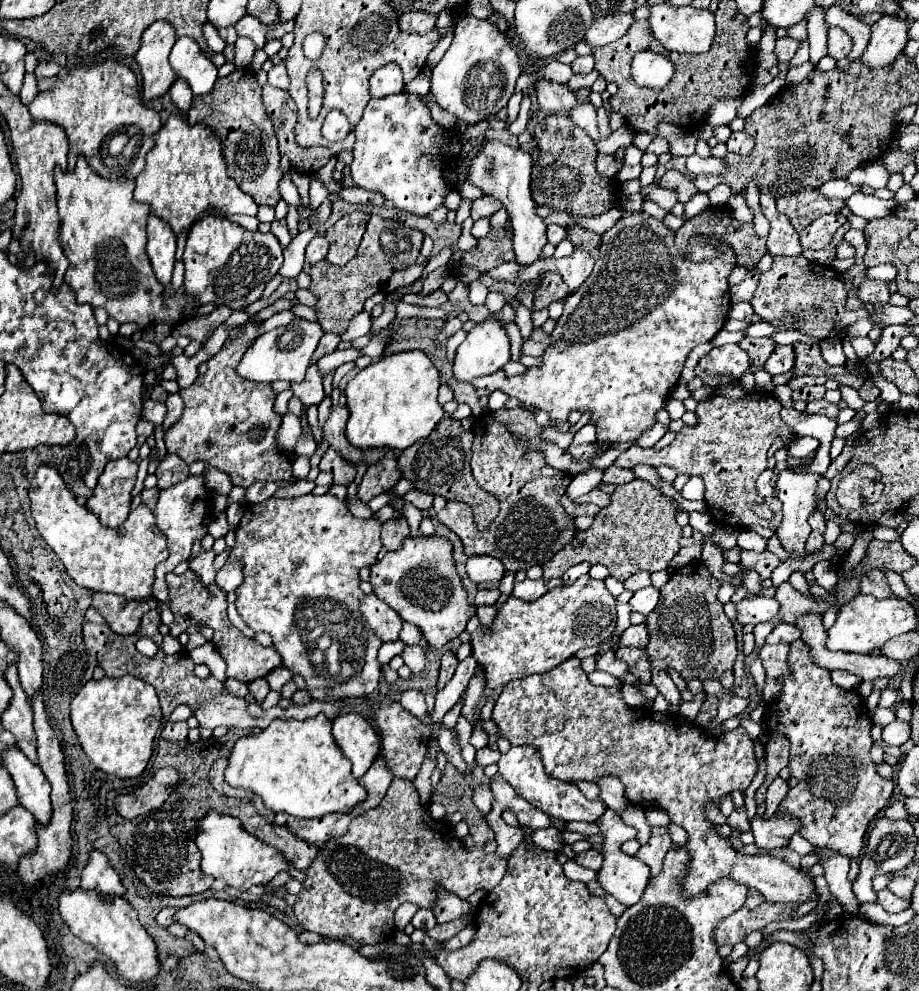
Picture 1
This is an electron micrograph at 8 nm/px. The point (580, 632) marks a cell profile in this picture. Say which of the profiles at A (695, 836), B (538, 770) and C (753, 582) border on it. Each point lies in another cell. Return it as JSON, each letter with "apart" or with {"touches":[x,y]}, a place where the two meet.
{"A":{"touches":[539,673]},"B":"apart","C":"apart"}

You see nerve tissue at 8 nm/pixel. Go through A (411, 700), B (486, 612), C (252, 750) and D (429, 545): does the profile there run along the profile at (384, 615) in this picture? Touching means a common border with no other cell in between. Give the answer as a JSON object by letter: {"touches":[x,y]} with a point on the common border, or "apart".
{"A":"apart","B":"apart","C":"apart","D":{"touches":[389,606]}}

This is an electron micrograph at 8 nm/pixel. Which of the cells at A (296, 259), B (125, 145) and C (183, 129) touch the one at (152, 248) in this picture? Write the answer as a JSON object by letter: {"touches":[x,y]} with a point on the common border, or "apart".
{"A":"apart","B":"apart","C":{"touches":[165,221]}}

